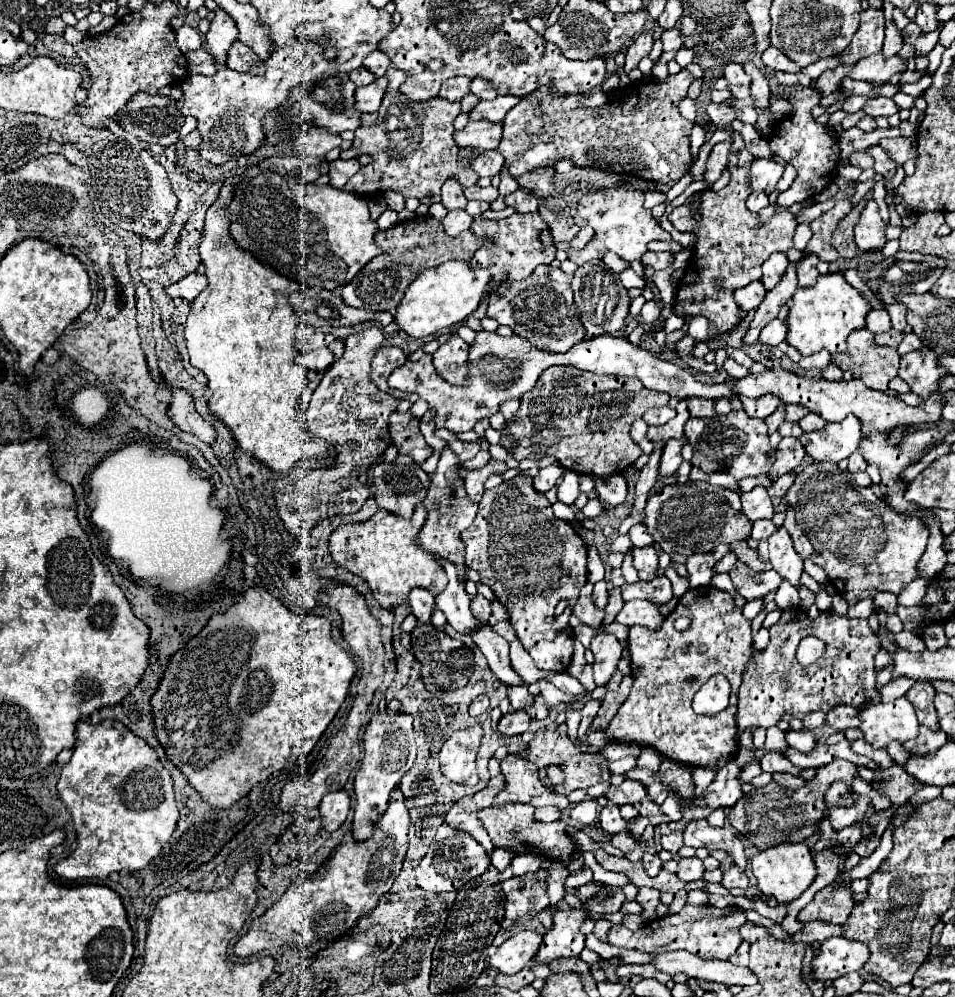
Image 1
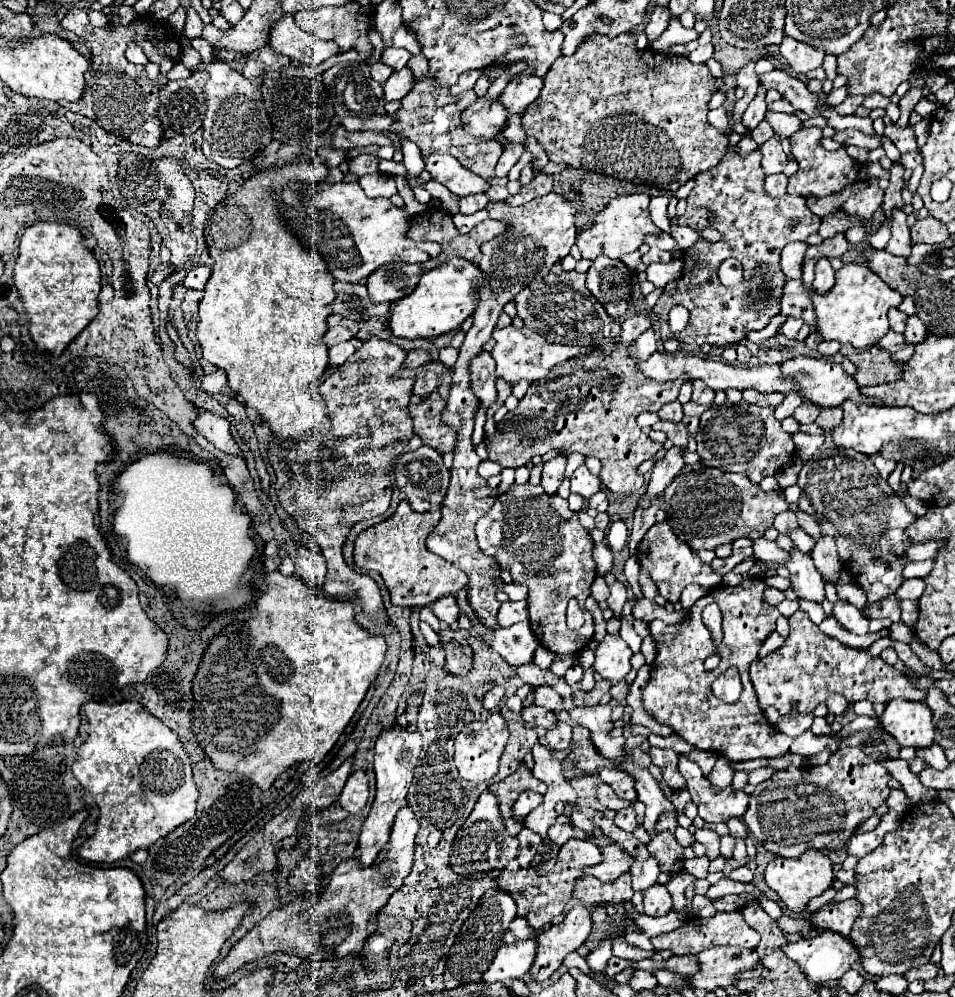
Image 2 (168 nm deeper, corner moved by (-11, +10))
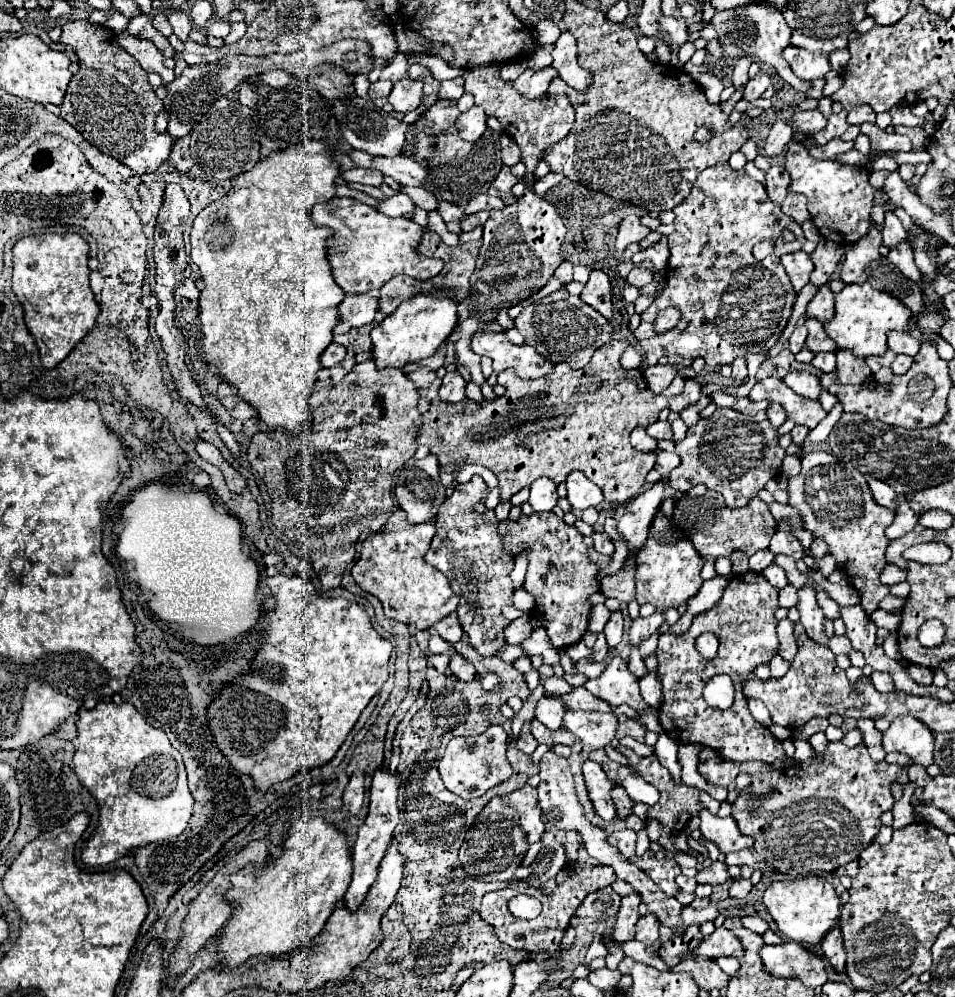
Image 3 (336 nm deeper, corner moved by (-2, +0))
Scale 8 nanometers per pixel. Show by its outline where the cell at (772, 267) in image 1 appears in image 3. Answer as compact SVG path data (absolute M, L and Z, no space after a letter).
M794 251L794 253L782 255L782 265L796 291L800 291L810 281L810 273L814 271L814 263L812 263L810 255L804 251Z

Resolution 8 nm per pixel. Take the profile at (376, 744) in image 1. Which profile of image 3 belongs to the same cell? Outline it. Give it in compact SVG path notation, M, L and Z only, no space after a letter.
M378 769L372 777L372 787L370 787L370 807L368 807L368 817L366 821L362 823L360 831L358 831L358 839L352 847L352 857L354 857L354 873L352 873L352 883L346 891L346 897L344 897L344 905L350 909L350 911L356 911L356 907L362 905L370 885L376 881L376 875L378 875L378 865L392 841L392 833L394 833L394 827L398 825L398 787L400 787L400 777L396 773L388 773L388 771L382 771Z

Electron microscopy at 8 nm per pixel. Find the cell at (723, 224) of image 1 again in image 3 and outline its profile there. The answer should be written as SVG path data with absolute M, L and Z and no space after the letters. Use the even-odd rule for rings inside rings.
M728 162L719 163L702 171L702 175L698 175L694 187L692 187L690 195L674 209L674 215L676 215L676 219L674 219L676 231L668 237L670 259L666 265L666 287L664 287L662 295L642 313L642 323L634 331L634 337L638 339L642 353L644 353L640 367L648 369L648 367L656 365L660 357L676 355L676 353L682 357L694 357L694 359L702 357L706 361L706 365L716 367L716 365L732 363L736 357L744 357L746 353L766 353L768 349L772 349L778 343L778 339L790 319L792 307L796 303L796 291L780 263L780 255L798 251L806 243L806 237L804 237L800 225L792 217L784 215L780 211L780 207L768 199L762 183L758 183L750 175L746 175L744 169L734 171ZM786 229L796 235L796 239L792 243L786 243L782 239L782 233ZM766 237L776 241L776 249L770 257L758 261L752 255L752 247ZM666 307L680 307L682 321L678 323L676 329L672 329L664 335L654 335L652 323L654 323L658 311L662 311Z

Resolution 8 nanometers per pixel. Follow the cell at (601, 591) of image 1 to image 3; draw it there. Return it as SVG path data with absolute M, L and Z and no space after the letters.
M614 611L610 621L606 623L606 629L604 629L610 649L616 649L616 645L622 641L622 631L624 631L624 617L620 611Z

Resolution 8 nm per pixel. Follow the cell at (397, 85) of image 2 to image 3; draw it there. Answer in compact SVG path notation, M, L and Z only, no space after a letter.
M410 77L400 79L398 83L394 83L392 93L388 95L390 105L400 113L414 111L422 103L422 85L422 81L414 81Z

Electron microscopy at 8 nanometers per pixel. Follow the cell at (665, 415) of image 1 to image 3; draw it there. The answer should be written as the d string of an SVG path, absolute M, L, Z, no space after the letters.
M656 421L656 423L652 423L648 429L646 429L646 433L652 437L652 439L656 439L656 441L660 441L660 439L672 439L672 429L670 429L670 423L668 421Z

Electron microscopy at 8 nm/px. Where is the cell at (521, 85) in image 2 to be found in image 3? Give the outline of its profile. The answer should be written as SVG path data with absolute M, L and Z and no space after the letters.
M544 67L544 69L526 69L516 81L514 81L514 89L520 91L524 97L528 99L538 99L542 93L546 93L550 81L558 75L558 71L554 71L554 67Z

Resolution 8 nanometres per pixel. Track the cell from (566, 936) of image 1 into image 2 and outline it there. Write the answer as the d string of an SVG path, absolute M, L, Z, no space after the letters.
M575 905L561 923L545 929L537 937L537 957L531 967L535 981L545 981L561 965L565 955L577 951L591 935L589 909Z

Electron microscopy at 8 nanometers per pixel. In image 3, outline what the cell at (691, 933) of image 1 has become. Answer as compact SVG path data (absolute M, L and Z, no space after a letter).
M720 927L712 935L704 937L704 941L700 943L700 947L694 953L690 953L688 957L696 957L696 955L710 957L710 959L716 959L720 955L740 959L742 957L742 945L740 945L740 941L728 929Z

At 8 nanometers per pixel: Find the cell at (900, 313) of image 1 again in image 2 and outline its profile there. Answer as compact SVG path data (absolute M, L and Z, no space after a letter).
M909 315L903 335L905 335L907 343L919 343L927 337L927 327L923 325L923 321L917 315Z

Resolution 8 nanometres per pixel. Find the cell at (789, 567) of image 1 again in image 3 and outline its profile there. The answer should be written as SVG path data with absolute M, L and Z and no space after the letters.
M802 587L798 589L798 611L800 611L800 623L804 625L806 633L810 639L814 639L816 643L828 647L828 637L824 633L824 613L816 603L816 591L812 587Z

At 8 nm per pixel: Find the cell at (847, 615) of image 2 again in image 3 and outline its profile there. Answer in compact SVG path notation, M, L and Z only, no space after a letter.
M832 637L830 639L830 651L834 653L834 655L840 655L840 653L850 653L852 651L852 647L850 647L850 639L846 639L846 637Z

